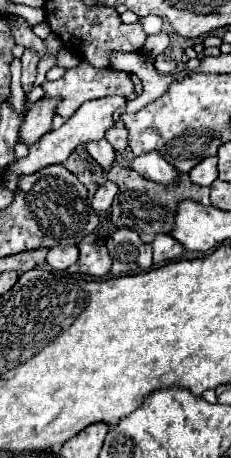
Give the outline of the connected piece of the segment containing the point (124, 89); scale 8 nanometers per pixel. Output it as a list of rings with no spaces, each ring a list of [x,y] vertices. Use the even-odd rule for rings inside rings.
[[[79,62],[79,66],[67,70],[67,74],[55,82],[43,82],[45,88],[45,98],[63,98],[57,106],[57,114],[63,118],[73,116],[73,112],[87,100],[97,100],[97,98],[105,98],[105,96],[129,96],[133,94],[133,82],[131,76],[127,72],[111,72],[111,70],[99,70],[93,68],[91,64]]]

